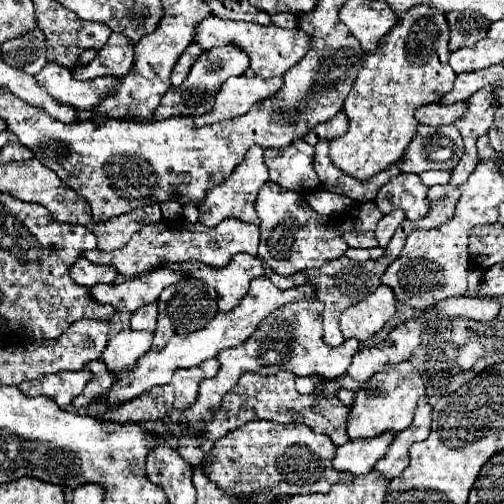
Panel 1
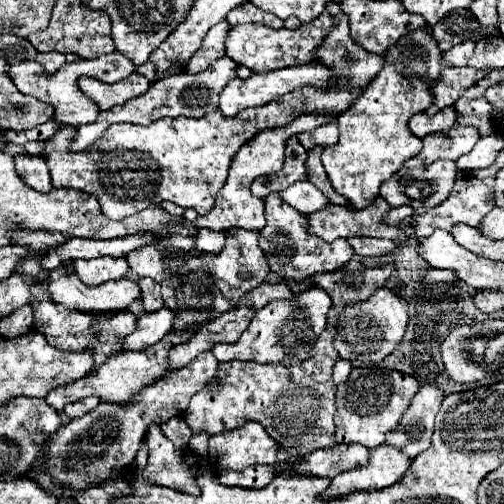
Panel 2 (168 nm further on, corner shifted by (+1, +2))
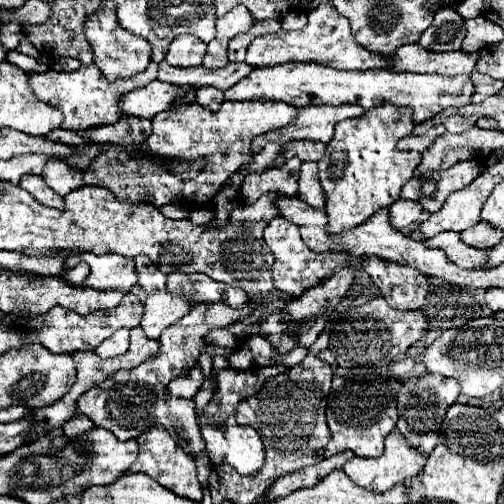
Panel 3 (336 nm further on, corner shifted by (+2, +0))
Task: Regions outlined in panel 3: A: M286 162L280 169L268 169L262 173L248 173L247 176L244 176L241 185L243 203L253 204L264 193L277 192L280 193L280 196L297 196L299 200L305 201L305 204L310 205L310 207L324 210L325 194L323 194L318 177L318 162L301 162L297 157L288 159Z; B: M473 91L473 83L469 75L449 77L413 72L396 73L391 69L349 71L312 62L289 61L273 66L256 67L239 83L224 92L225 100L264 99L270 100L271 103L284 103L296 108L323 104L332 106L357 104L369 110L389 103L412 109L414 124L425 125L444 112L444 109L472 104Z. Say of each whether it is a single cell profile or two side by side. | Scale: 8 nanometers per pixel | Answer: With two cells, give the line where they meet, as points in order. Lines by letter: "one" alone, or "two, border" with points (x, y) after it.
A: two, border (302, 162), (299, 167), (297, 195)
B: one

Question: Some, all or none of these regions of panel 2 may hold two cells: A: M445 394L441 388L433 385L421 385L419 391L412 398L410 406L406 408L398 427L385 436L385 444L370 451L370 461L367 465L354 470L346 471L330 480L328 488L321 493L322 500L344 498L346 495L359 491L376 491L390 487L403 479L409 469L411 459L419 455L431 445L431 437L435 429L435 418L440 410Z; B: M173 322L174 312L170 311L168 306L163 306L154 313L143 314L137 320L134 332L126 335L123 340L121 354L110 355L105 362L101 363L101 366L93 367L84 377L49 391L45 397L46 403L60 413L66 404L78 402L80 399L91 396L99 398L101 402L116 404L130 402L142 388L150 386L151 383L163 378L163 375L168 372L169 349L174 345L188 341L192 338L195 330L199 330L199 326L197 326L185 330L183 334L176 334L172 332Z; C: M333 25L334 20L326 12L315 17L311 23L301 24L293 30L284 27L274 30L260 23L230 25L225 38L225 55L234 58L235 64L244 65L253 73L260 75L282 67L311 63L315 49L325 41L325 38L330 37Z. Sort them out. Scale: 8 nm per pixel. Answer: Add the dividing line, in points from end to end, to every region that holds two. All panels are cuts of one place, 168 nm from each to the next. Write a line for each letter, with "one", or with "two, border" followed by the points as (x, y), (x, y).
A: two, border (384, 444), (395, 447), (410, 460)
B: two, border (171, 332), (168, 332), (151, 346), (123, 350)
C: one

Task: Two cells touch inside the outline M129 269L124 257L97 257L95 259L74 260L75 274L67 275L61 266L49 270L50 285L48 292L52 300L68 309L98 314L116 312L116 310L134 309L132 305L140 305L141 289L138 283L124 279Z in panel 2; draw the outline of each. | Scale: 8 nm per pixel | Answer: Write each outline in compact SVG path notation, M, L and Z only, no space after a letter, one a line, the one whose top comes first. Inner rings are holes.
M97 257L74 260L76 276L88 286L105 284L111 280L123 279L129 269L124 257Z
M61 266L49 270L50 285L48 292L52 300L68 309L98 314L116 312L116 310L134 309L132 305L140 305L141 289L138 283L130 279L111 280L105 284L88 286L82 283L76 274L67 275Z

